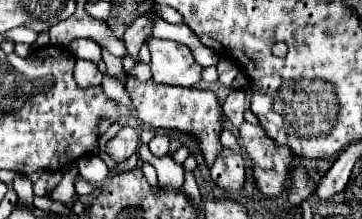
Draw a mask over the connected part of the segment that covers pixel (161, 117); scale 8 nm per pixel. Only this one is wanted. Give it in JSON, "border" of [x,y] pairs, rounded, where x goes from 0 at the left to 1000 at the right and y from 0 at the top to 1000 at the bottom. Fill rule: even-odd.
{"border":[[[351,356],[345,411],[362,438],[362,466],[373,484],[378,539],[417,575],[417,584],[456,584],[456,594],[489,594],[517,621],[533,621],[550,648],[550,685],[566,721],[566,749],[583,758],[605,694],[616,685],[605,621],[616,603],[616,548],[610,548],[610,475],[599,438],[583,411],[544,411],[544,402],[489,402],[489,393],[434,393],[428,374],[378,374],[373,356]]]}

